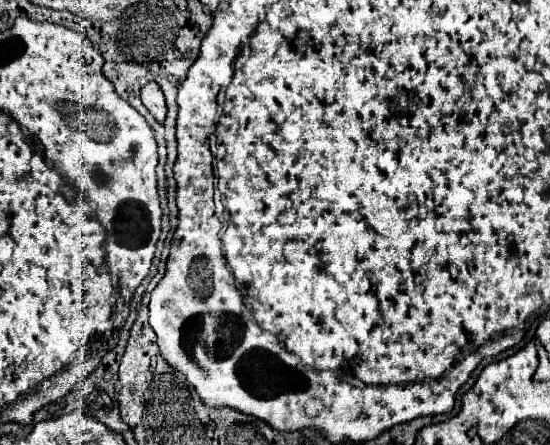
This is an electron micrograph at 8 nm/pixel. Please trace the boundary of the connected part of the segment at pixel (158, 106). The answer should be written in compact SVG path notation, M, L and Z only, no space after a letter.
M147 83L145 87L141 87L141 101L159 123L165 121L165 111L167 111L165 99L163 99L161 89L155 83Z

